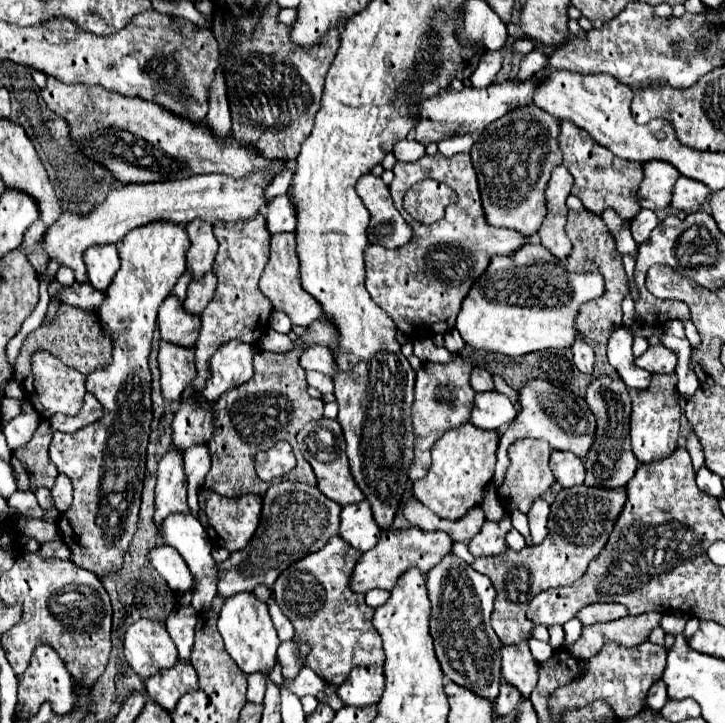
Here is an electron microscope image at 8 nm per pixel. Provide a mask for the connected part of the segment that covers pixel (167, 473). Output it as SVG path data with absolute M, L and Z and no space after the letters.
M170 448L160 464L158 464L158 484L156 484L156 526L168 514L188 510L186 504L186 488L188 480L184 474L184 452L178 448Z

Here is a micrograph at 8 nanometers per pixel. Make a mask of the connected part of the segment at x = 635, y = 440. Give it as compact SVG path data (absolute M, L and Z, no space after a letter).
M662 374L654 376L654 382L646 390L630 390L632 396L632 416L630 416L630 438L632 452L640 462L654 462L664 456L670 456L678 446L678 428L680 428L680 404L674 394L676 376Z

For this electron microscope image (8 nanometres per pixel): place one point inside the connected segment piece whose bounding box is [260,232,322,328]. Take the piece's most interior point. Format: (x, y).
(280, 281)

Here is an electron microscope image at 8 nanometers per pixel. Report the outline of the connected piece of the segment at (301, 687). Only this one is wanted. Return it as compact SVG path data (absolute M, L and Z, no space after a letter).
M304 666L294 678L284 678L282 688L288 688L298 698L302 698L302 696L314 696L314 698L318 698L318 694L326 692L328 684L322 678L318 678L314 670L310 670L308 666Z

